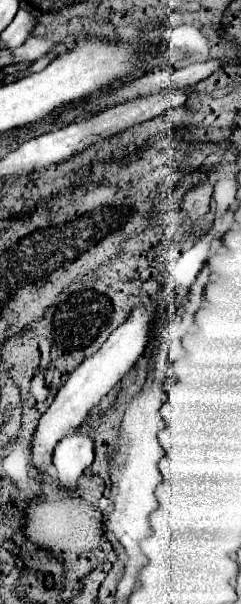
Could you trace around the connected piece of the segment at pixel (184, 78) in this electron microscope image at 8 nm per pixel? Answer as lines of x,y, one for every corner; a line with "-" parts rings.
210,59
206,63
198,62
191,64
183,69
172,72
171,84
176,88
182,88
188,85
193,86
205,79
205,77
216,73
216,71
220,71
222,65
224,65
222,59

